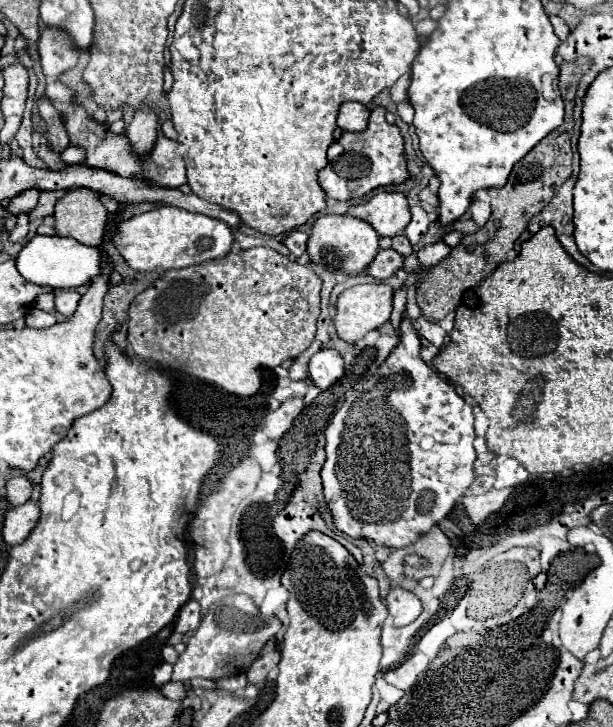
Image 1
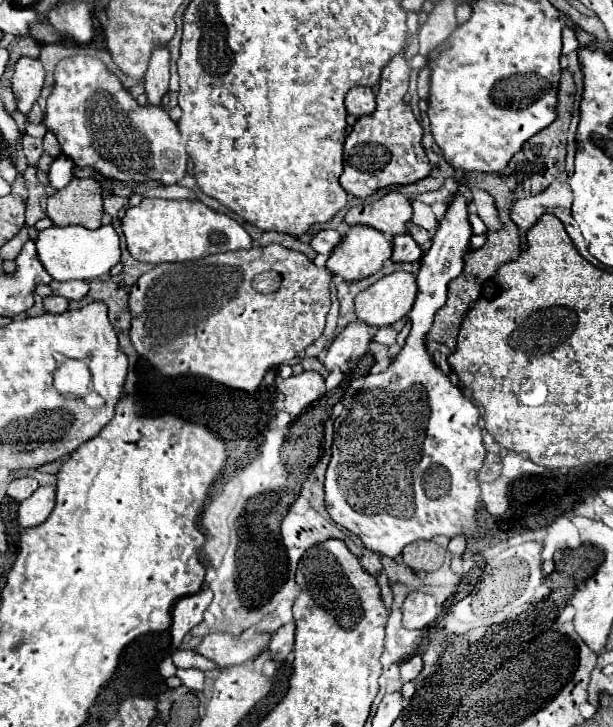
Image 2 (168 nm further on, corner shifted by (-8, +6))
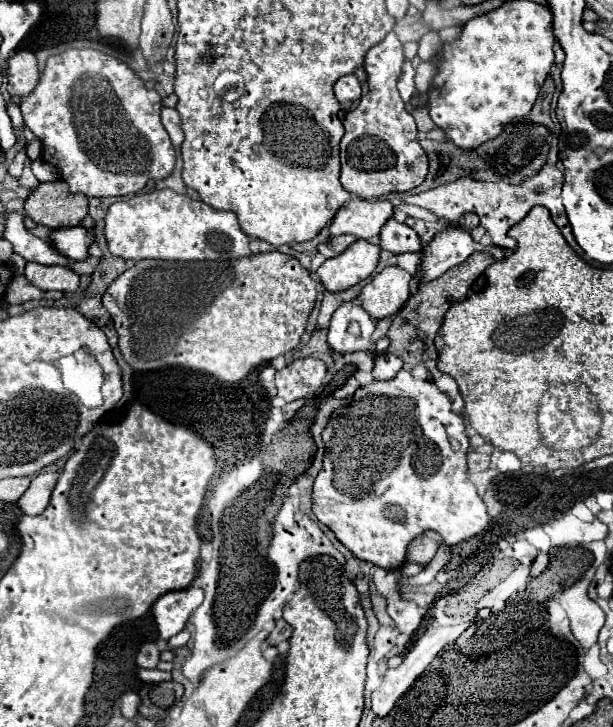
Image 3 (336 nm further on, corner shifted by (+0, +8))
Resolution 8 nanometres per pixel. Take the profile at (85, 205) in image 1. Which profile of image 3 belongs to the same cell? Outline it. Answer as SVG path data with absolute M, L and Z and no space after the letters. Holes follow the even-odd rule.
M64 180L40 184L26 200L26 212L36 224L48 228L76 226L88 214L88 198L68 192Z

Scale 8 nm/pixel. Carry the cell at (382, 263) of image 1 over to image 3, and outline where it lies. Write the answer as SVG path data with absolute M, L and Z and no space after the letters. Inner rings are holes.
M390 218L380 232L380 248L388 250L392 254L420 252L422 242L412 228L408 228L406 224L400 224L394 218Z

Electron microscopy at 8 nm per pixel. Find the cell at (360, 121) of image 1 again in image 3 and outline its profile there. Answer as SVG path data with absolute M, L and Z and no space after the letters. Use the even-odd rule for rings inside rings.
M342 76L336 84L334 84L334 94L338 98L340 104L344 102L358 102L362 96L362 86L358 82L356 76Z

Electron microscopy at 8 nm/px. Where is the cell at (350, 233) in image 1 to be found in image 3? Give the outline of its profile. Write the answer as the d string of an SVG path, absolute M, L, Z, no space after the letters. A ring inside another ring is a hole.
M356 240L342 254L326 260L318 268L318 278L330 292L346 290L368 278L380 260L380 246L368 240Z

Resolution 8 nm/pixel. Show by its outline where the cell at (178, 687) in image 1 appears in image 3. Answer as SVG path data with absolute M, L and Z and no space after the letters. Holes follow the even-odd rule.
M138 668L138 678L142 678L142 680L148 682L148 684L162 684L162 682L172 680L172 674L170 674L170 672L162 672L162 670L158 670L158 668L154 668L154 670Z

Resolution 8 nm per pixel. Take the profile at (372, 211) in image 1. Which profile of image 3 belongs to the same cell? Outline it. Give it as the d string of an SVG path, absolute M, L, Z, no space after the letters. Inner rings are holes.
M352 196L340 210L336 212L330 234L352 234L356 238L370 240L380 234L380 228L392 218L394 204L388 200L362 200Z

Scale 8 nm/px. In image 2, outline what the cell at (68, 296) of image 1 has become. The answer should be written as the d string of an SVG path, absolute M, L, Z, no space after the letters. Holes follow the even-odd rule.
M52 280L48 284L54 294L64 296L68 300L82 300L88 294L88 282L84 280L70 280L70 282L56 282Z

